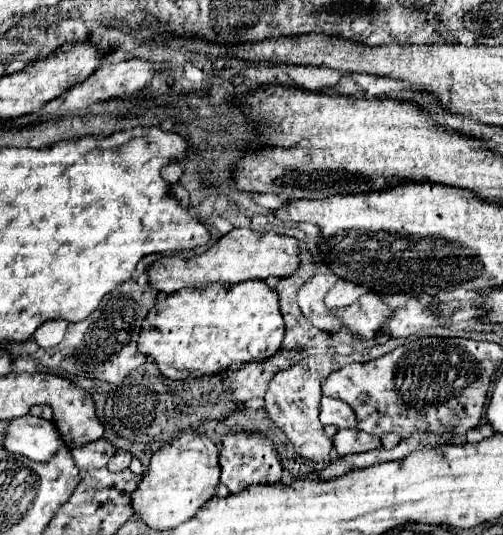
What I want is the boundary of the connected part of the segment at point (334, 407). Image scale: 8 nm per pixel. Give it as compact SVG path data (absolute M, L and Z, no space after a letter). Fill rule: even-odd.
M331 397L321 399L321 423L335 425L339 429L357 427L353 409L347 403L343 403L339 399L331 399Z

